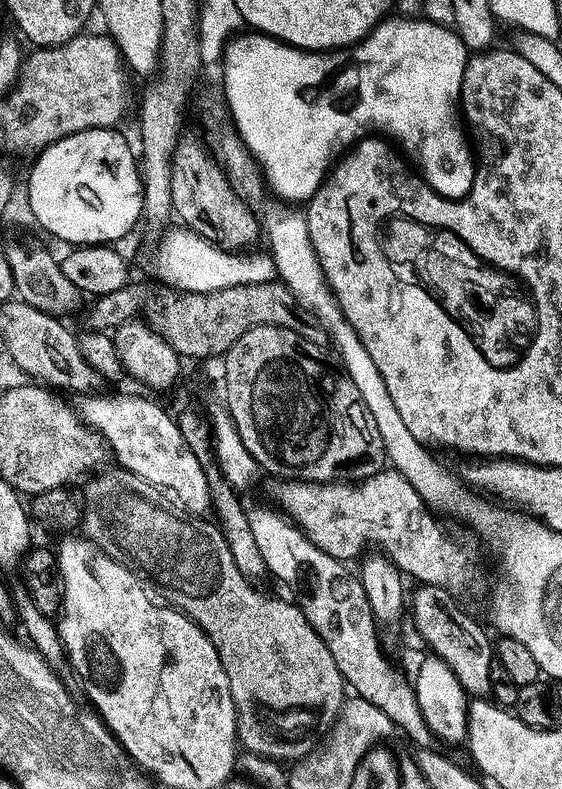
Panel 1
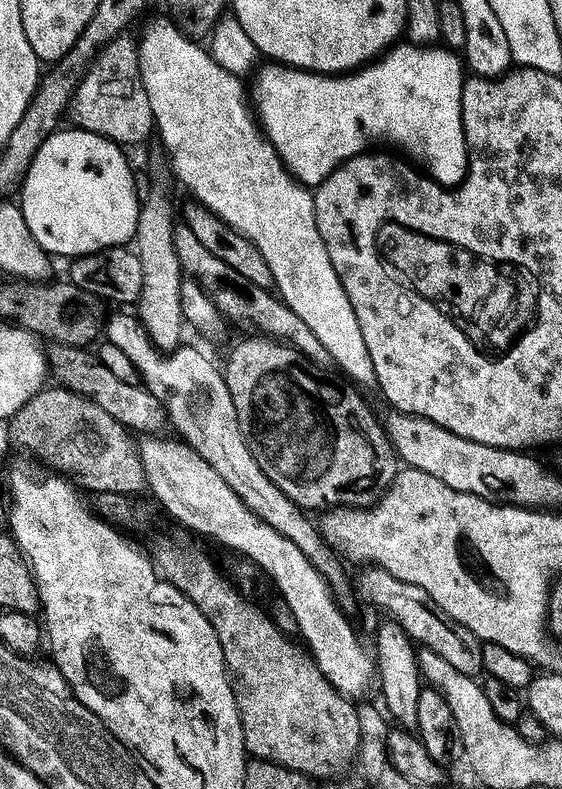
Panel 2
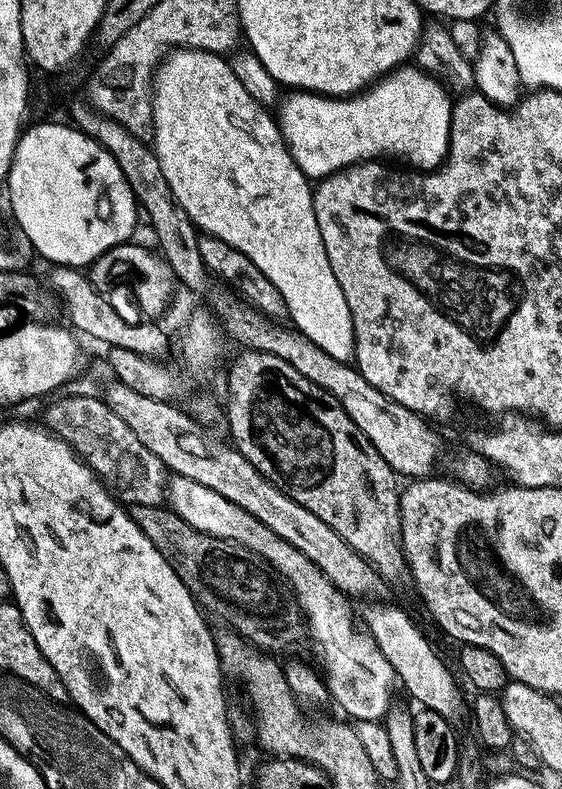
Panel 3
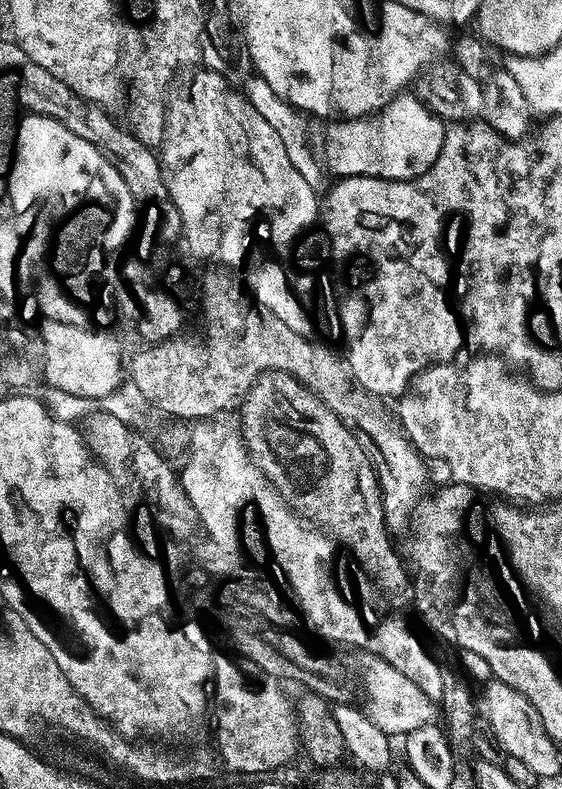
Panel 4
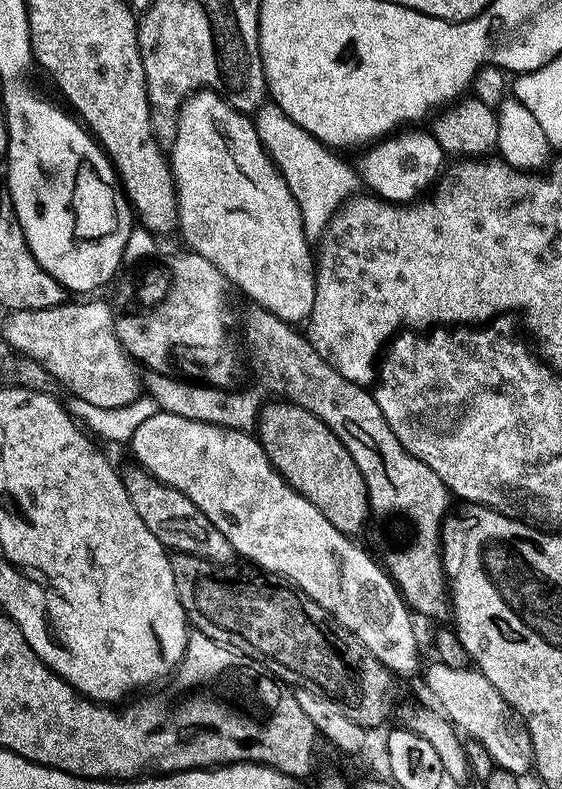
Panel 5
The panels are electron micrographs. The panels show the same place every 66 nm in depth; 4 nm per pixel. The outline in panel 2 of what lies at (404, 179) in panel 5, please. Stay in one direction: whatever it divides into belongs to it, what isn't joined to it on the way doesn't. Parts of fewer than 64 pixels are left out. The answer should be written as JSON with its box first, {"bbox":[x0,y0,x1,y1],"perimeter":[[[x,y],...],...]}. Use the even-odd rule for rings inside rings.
{"bbox":[254,42,470,190],"perimeter":[[[404,42],[389,48],[375,62],[351,74],[301,72],[298,68],[286,68],[275,62],[265,65],[264,69],[261,67],[255,73],[254,112],[260,127],[264,129],[264,135],[301,184],[323,184],[341,164],[353,156],[365,155],[375,140],[397,144],[406,155],[413,156],[408,158],[415,161],[431,179],[449,190],[459,188],[460,183],[468,177],[470,153],[462,110],[466,68],[455,51],[444,46],[417,46]]]}

